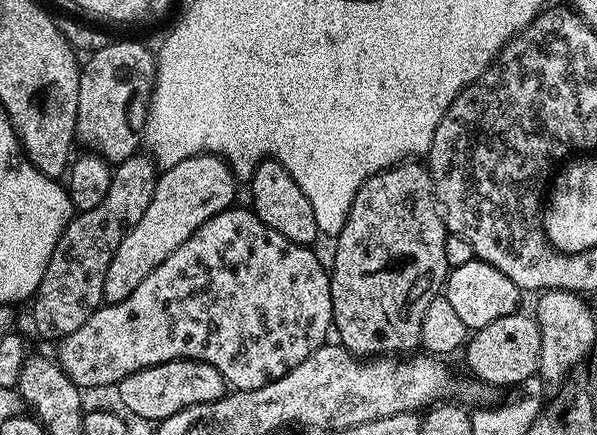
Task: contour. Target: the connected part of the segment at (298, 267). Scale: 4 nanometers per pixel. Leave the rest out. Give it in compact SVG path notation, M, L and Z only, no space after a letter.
M239 206L230 207L205 221L191 238L182 242L178 246L178 250L174 250L174 254L170 254L170 258L166 258L166 262L162 262L154 271L146 274L146 278L142 278L142 282L138 282L138 290L134 290L134 294L130 294L130 298L117 304L108 304L97 308L96 313L87 322L78 326L78 330L74 330L74 334L63 337L58 344L60 347L59 368L79 389L87 390L87 388L104 388L107 384L119 385L122 378L155 364L165 364L171 360L200 360L203 364L217 368L233 389L253 391L256 388L264 387L271 380L282 378L291 368L302 363L316 348L329 339L328 328L330 332L334 324L331 282L326 268L320 265L319 258L312 251L311 247L295 244L282 238L282 234L278 234L278 230L270 230L270 226L263 224L256 217L255 212L247 209L244 211Z

